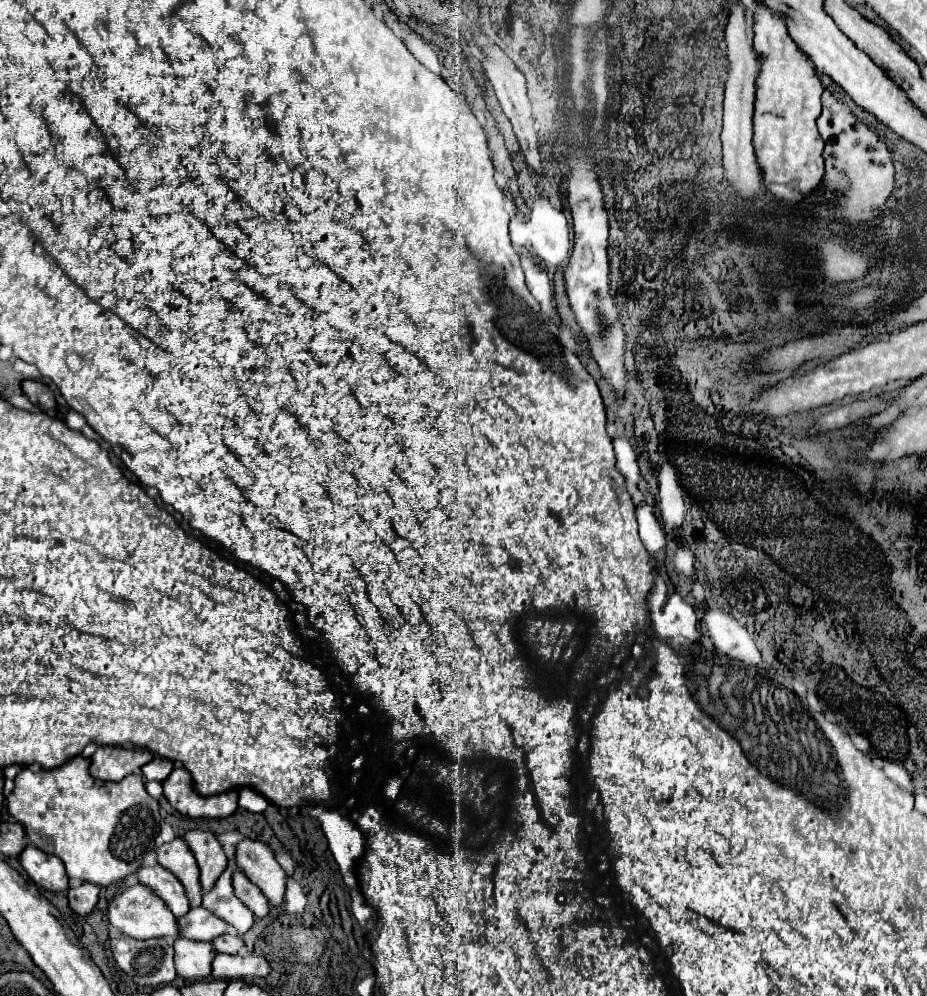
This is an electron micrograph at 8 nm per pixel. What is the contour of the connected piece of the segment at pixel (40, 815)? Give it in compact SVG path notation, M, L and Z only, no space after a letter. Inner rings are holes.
M74 757L56 769L34 771L24 767L16 775L14 783L14 791L8 797L8 813L24 825L34 847L62 859L70 879L108 887L114 881L122 881L126 875L138 871L140 855L146 855L154 847L154 839L160 831L158 801L146 793L144 779L136 773L116 785L104 785L104 781L92 781L92 777L88 777L88 759Z

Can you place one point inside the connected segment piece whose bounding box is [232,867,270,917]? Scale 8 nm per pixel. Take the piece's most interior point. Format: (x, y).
(249, 894)

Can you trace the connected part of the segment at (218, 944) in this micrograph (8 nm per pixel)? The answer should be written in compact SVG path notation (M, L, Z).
M220 935L212 943L218 953L228 953L228 955L236 955L244 947L242 937L232 937L232 935Z

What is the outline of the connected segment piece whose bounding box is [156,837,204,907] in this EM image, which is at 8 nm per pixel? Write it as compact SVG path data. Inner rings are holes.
M176 837L170 843L164 843L156 849L158 853L158 863L168 869L170 873L174 873L180 883L186 889L186 895L190 899L192 907L198 907L202 903L202 885L198 881L198 865L196 859L192 855L192 851L188 849L186 841L182 837Z

